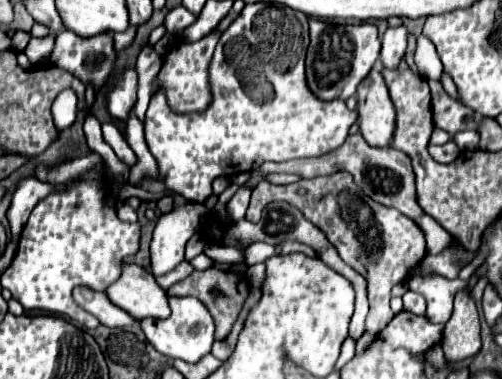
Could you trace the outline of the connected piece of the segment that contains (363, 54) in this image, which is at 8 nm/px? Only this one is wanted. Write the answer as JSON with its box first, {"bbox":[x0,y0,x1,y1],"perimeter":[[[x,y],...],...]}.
{"bbox":[307,20,381,100],"perimeter":[[[309,20],[309,48],[307,48],[307,82],[309,88],[321,100],[347,100],[355,94],[359,82],[373,68],[381,40],[377,36],[377,28],[369,22],[365,24],[327,24],[327,20]]]}

